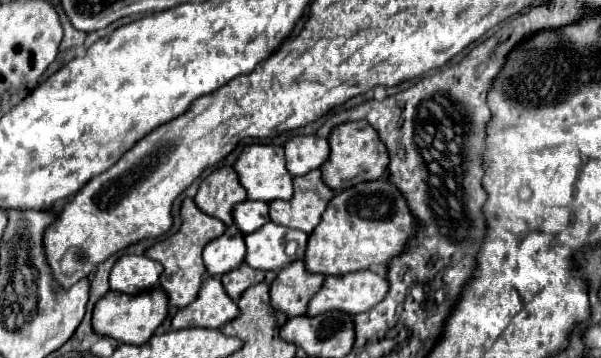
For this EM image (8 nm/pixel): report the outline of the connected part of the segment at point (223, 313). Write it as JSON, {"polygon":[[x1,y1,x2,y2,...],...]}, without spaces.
{"polygon":[[204,277,202,289,194,303,180,309,172,319,172,329,208,327,218,329,240,315,238,305,226,295,218,277]]}

